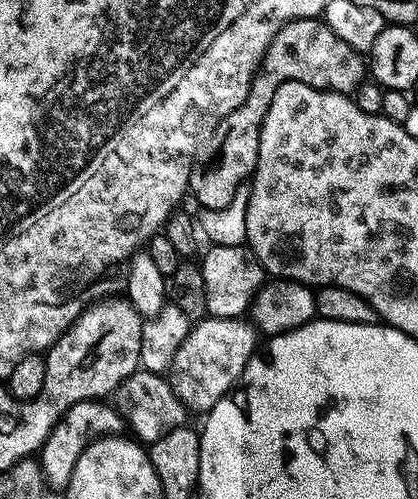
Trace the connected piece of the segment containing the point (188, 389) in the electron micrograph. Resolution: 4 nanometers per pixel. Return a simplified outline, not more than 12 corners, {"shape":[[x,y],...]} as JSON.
{"shape":[[246,318],[200,319],[169,380],[192,412],[230,395],[256,354]]}

